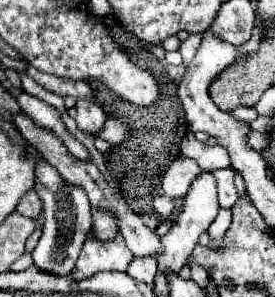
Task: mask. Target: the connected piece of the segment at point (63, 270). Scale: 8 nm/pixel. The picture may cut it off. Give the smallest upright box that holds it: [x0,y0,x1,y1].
[26,144,90,276]

